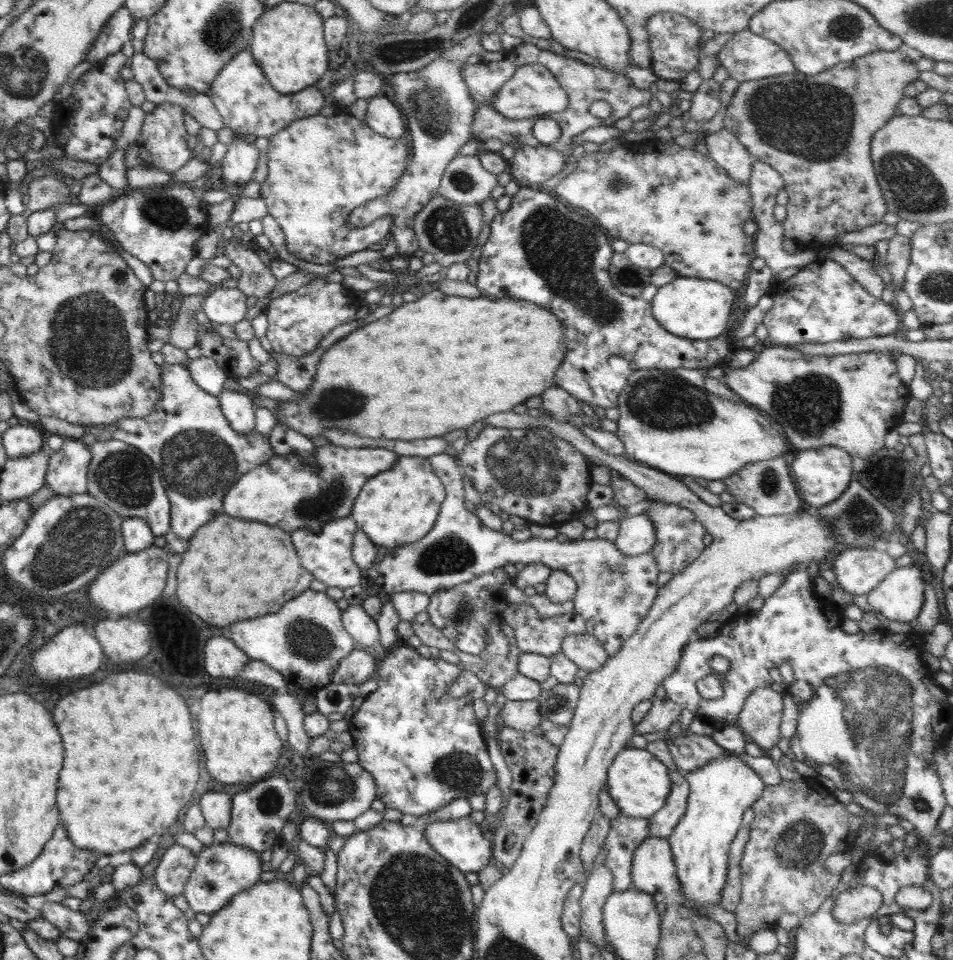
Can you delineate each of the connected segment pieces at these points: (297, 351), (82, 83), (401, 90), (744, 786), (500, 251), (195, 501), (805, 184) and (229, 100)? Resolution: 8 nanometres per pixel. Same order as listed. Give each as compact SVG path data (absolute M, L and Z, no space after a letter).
M331 278L315 279L307 285L280 295L271 300L264 308L269 322L267 338L270 340L273 352L290 354L292 356L306 356L323 342L323 338L337 326L356 320L356 306L354 300L348 298L348 289L340 282Z
M120 50L116 54L98 61L75 81L72 96L57 103L58 110L51 118L51 127L56 146L63 149L68 159L99 165L115 152L116 141L122 135L122 126L124 126L128 110L132 105L125 87L125 80L120 76L120 70L125 67L124 64L128 59Z
M438 57L419 71L385 77L386 94L399 107L405 117L405 124L410 129L412 160L388 195L358 206L348 216L347 224L351 230L367 229L375 219L388 218L391 223L391 238L397 246L397 255L405 259L419 249L416 233L411 227L416 214L420 213L434 196L439 195L445 169L457 156L460 148L472 140L472 121L477 104L462 78L463 65L460 61Z
M726 756L726 758L716 758L702 768L694 769L692 772L685 772L685 779L689 784L689 795L687 807L680 822L675 826L673 833L667 838L671 848L671 853L677 868L677 879L681 886L684 898L688 900L688 908L699 915L699 910L708 905L717 905L724 892L723 886L727 879L729 848L734 840L738 829L742 826L742 814L760 798L765 784L761 776L748 764L744 764L736 756Z
M520 186L518 194L512 197L512 206L506 210L506 212L496 214L496 217L491 223L491 231L489 239L483 244L483 249L478 259L478 268L480 273L476 280L476 288L480 291L482 297L491 299L501 298L514 298L516 300L528 300L528 302L534 302L536 306L542 306L546 310L550 310L562 324L564 324L565 336L565 357L560 365L560 368L556 370L555 385L569 392L577 400L583 400L587 402L593 409L597 406L600 408L614 408L618 404L618 395L622 392L623 387L627 383L628 377L636 372L638 369L701 369L707 370L717 365L722 365L726 360L731 357L732 350L728 346L726 335L722 335L716 338L710 338L710 340L690 340L687 338L677 337L675 334L665 331L660 323L654 318L651 302L648 302L642 297L631 297L623 292L620 292L612 284L612 280L609 274L609 264L611 256L615 250L611 247L610 237L606 231L596 223L596 221L589 217L587 214L577 211L575 208L571 208L563 201L556 198L551 192L548 192L542 187L526 187Z
M164 362L159 369L161 399L152 413L144 418L118 419L115 422L118 429L112 433L112 439L127 442L151 458L152 464L159 470L162 486L171 504L170 530L176 536L188 540L200 526L224 512L224 495L237 478L265 464L275 452L269 438L255 429L247 433L236 432L224 418L217 397L200 388L186 366Z
M876 51L863 57L855 58L850 62L839 62L830 70L822 71L820 74L808 76L795 70L792 74L784 74L758 80L751 80L739 84L733 98L726 108L724 129L733 132L734 136L756 161L772 166L782 178L785 184L786 193L788 193L788 204L786 211L788 217L784 220L783 236L794 239L801 247L812 249L815 252L824 253L829 248L834 247L835 238L842 236L847 232L856 232L862 230L866 226L872 226L876 223L882 223L882 217L888 212L886 202L882 197L878 178L871 160L871 143L874 134L885 125L888 120L894 116L894 110L898 108L900 101L905 97L905 86L913 80L919 78L919 70L916 63L906 55L905 51Z
M245 48L224 66L205 94L212 99L226 128L238 134L270 139L292 121L318 114L329 102L327 92L318 89L316 84L292 94L282 94L274 90L251 51Z

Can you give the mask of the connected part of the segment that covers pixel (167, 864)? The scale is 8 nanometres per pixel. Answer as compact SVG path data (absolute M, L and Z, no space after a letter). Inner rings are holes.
M174 843L172 847L166 849L155 868L153 876L157 887L170 897L183 894L196 861L197 855L190 849Z

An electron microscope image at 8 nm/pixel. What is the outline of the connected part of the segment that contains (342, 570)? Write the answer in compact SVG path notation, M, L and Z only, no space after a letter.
M349 514L346 518L335 518L318 530L309 528L297 528L292 532L292 542L296 546L296 552L300 556L302 566L312 573L312 576L320 582L324 582L327 587L339 589L350 588L360 584L361 569L352 558L353 538L359 528L355 520Z

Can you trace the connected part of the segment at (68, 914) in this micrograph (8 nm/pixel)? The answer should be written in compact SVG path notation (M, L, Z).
M45 901L40 913L44 920L59 930L62 937L80 942L91 929L92 922L84 917L84 913L68 909L61 903Z

